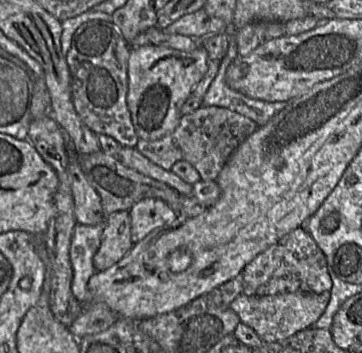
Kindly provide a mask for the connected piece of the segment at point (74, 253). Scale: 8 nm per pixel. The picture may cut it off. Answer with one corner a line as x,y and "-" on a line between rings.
77,223
70,242
69,258
73,270
71,289
76,299
84,306
91,304
88,291
89,279
97,272
93,257
101,243
104,223
83,225

